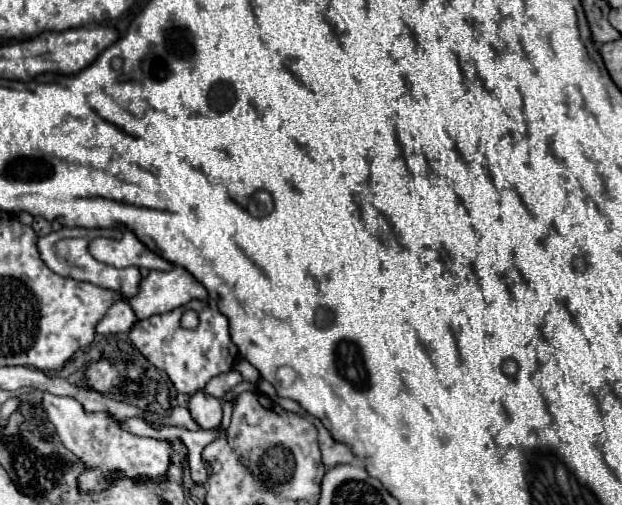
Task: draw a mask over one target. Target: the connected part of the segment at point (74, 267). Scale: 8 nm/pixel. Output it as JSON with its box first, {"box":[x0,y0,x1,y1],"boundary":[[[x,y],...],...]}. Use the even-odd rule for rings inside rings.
{"box":[39,232,141,298],"boundary":[[[51,232],[47,236],[41,236],[39,238],[39,252],[41,252],[41,258],[43,262],[53,270],[57,272],[59,276],[65,276],[65,278],[73,278],[73,280],[85,280],[85,282],[91,282],[95,286],[101,286],[101,288],[109,288],[109,290],[115,290],[115,292],[121,292],[125,298],[131,298],[139,292],[139,282],[141,282],[141,272],[139,268],[131,266],[131,268],[113,268],[109,264],[103,264],[99,260],[95,260],[89,250],[87,250],[87,244],[89,240],[87,238],[73,238],[73,246],[59,246],[59,242],[65,240],[61,238],[61,232]]]}

